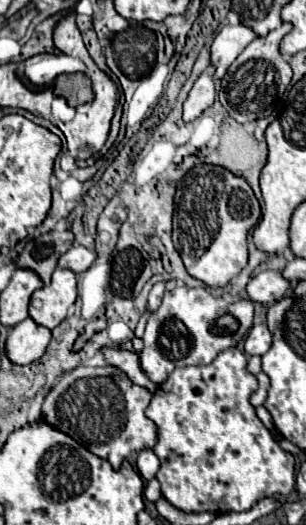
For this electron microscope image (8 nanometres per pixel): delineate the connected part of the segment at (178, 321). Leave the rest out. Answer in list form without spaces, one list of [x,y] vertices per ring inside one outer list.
[[[178,285],[174,291],[166,291],[164,301],[156,313],[150,315],[144,331],[144,349],[140,357],[142,371],[154,381],[162,383],[176,367],[188,365],[208,365],[218,357],[218,353],[236,347],[240,339],[252,327],[254,305],[252,301],[228,303],[222,297],[212,297],[206,289],[190,289]]]

